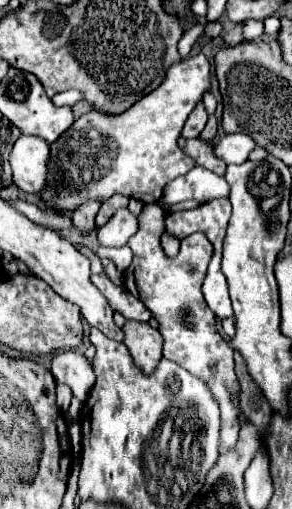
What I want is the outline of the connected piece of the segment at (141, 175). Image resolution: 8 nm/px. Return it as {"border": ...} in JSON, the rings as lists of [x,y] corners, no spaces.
{"border":[[[197,54],[187,60],[181,60],[179,64],[173,64],[161,86],[155,88],[151,94],[143,96],[127,112],[119,116],[109,116],[103,112],[89,110],[87,114],[83,114],[79,120],[73,122],[69,130],[63,132],[61,138],[57,138],[57,142],[51,144],[49,190],[45,190],[41,196],[45,206],[55,206],[59,210],[71,212],[87,200],[107,200],[115,192],[129,198],[137,198],[145,204],[159,202],[163,196],[163,188],[177,176],[187,174],[195,166],[195,162],[177,146],[177,138],[187,116],[197,106],[197,102],[203,100],[203,94],[209,90],[209,86],[211,64],[205,58],[205,54]]]}

